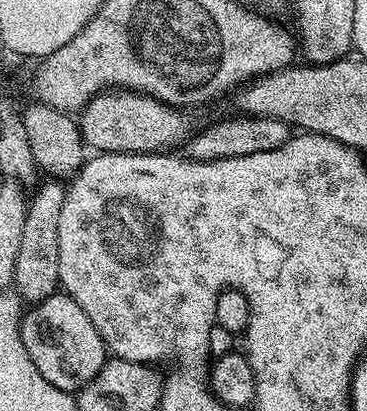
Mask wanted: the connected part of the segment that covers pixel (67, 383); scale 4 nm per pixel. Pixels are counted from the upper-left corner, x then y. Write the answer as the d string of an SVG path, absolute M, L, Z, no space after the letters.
M55 292L43 302L33 303L21 319L20 336L24 340L24 348L28 356L32 356L32 364L36 364L36 372L40 372L48 384L77 392L106 363L106 341L100 332L96 332L96 324L88 320L88 312L84 312L84 308L80 308L69 294Z

